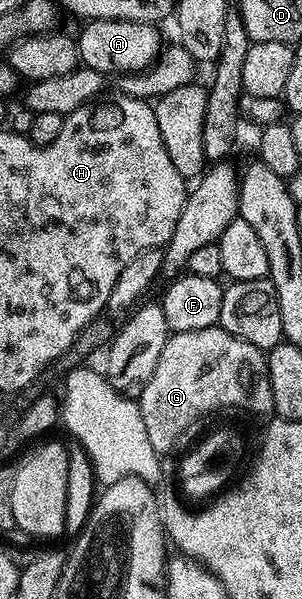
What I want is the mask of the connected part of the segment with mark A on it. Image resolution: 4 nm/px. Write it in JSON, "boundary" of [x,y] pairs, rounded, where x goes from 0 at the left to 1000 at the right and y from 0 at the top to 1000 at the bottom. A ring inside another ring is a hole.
{"boundary":[[[305,32],[265,58],[262,104],[272,110],[334,122],[344,129],[404,127],[411,122],[480,119],[543,83],[546,70],[526,60],[526,45],[507,38],[457,38],[411,32]]]}

